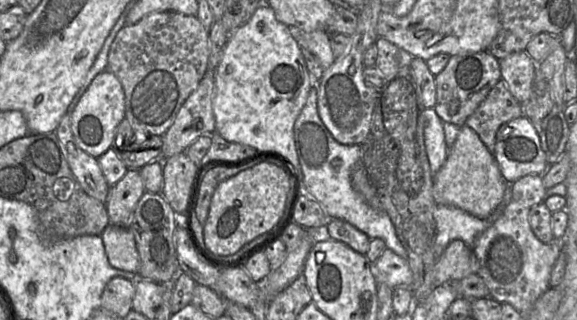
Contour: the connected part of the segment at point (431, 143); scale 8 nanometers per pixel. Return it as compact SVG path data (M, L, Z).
M425 108L424 117L424 148L427 155L432 177L438 172L447 157L447 146L443 131L443 121L435 110Z

